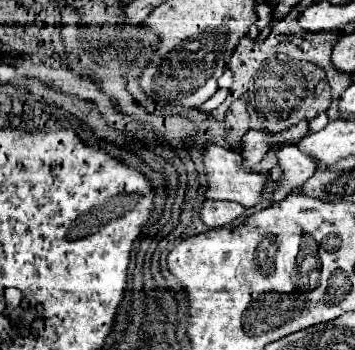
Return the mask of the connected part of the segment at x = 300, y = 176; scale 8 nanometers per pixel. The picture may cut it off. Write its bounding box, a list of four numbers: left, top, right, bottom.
[273,144,317,202]

